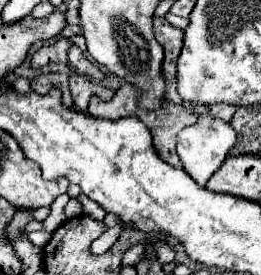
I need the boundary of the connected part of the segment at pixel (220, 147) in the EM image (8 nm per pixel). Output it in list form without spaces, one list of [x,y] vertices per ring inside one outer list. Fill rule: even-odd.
[[[202,110],[198,122],[194,126],[188,126],[178,134],[178,156],[184,164],[184,170],[196,180],[198,186],[204,186],[208,178],[222,166],[222,162],[228,158],[228,152],[236,146],[236,134],[234,128],[228,122],[216,120],[208,116],[206,110]]]

